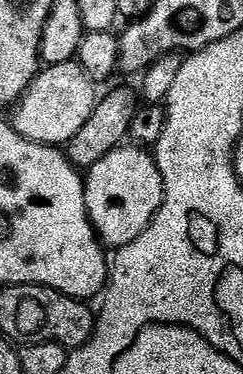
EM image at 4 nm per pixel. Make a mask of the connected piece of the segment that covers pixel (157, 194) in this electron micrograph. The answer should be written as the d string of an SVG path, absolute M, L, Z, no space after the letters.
M120 144L97 160L85 174L85 204L104 247L128 246L155 219L163 203L163 181L154 153L134 144Z

